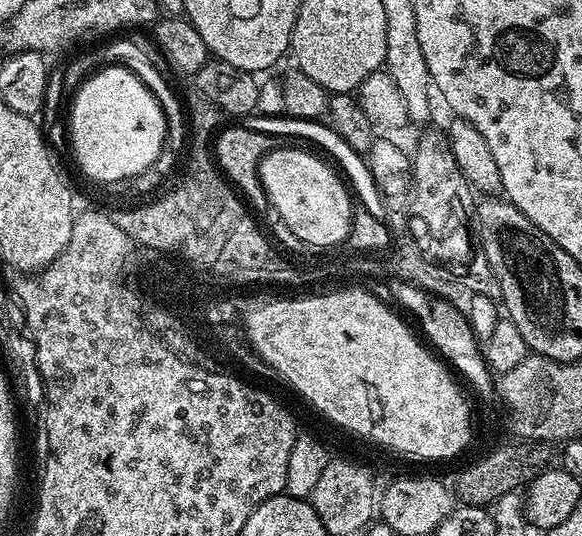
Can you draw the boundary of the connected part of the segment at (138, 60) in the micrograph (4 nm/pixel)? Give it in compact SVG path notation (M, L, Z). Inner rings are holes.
M117 37L105 47L105 67L126 67L135 77L139 77L139 81L143 81L143 85L147 85L147 89L155 97L155 101L159 101L159 109L163 109L163 117L165 118L165 146L161 148L159 154L153 156L153 163L147 165L147 169L139 171L135 177L121 180L121 184L129 187L129 191L140 191L146 197L152 196L149 187L153 187L153 183L157 183L157 179L161 179L161 175L176 172L178 170L177 160L178 154L183 153L181 148L181 140L187 136L187 111L183 106L182 96L177 96L177 91L171 84L165 80L167 77L165 71L155 69L155 65L151 65L151 61L147 61L147 57L143 57L143 49L139 49L139 45L132 38L121 39L125 37Z

